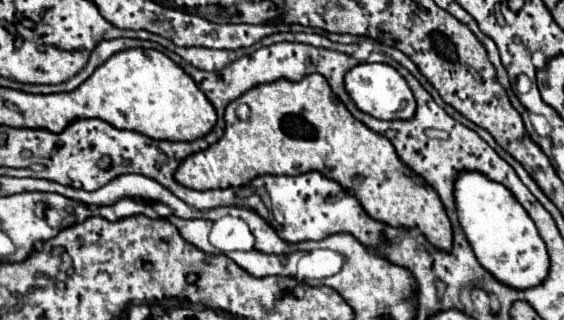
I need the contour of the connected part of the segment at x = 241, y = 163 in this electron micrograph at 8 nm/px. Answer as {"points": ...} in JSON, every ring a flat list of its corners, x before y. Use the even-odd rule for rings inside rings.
{"points":[[312,73,304,77,304,81,292,83,286,79,258,85,250,91,246,91,242,97,232,101,226,107,226,131,224,137,210,145,206,151,198,151,182,161,182,165,176,171,176,181,184,187,196,189,196,191,208,191,208,189,228,189,228,187,242,187,248,185,254,177,260,175,302,175,308,171,320,171,326,177,338,181,348,193,352,193,364,211,390,227,406,227,406,229,420,229,424,237,440,251,452,251,452,225,444,211,444,205,438,197,438,193,410,167,406,167,398,155,392,143,380,135,368,129,364,123,356,121,352,113,344,107,344,103,334,95,328,81],[240,103,248,103,252,113,248,121,240,121,236,117,236,107]]}

